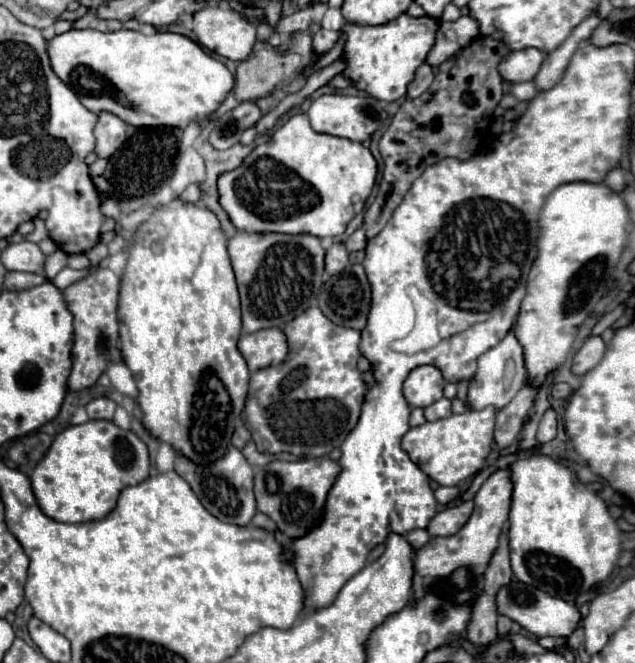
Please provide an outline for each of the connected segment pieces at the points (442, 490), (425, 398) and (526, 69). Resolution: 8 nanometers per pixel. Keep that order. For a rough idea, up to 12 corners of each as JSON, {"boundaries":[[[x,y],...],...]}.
{"boundaries":[[[439,486],[435,490],[437,502],[447,504],[459,496],[461,488]],[[435,366],[407,376],[403,396],[425,408],[443,396],[445,380]],[[537,48],[511,52],[501,62],[507,82],[533,80],[545,54]]]}

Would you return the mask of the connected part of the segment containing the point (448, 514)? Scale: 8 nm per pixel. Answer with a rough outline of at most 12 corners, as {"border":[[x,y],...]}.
{"border":[[473,500],[437,512],[427,532],[451,536],[469,520]]}

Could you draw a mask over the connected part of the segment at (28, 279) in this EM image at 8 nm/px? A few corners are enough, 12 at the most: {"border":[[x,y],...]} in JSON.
{"border":[[7,272],[7,290],[29,290],[45,282],[45,274]]}

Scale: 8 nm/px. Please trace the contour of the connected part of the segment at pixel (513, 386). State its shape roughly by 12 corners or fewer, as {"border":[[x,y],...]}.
{"border":[[511,330],[487,350],[469,384],[475,410],[501,410],[525,384]]}

